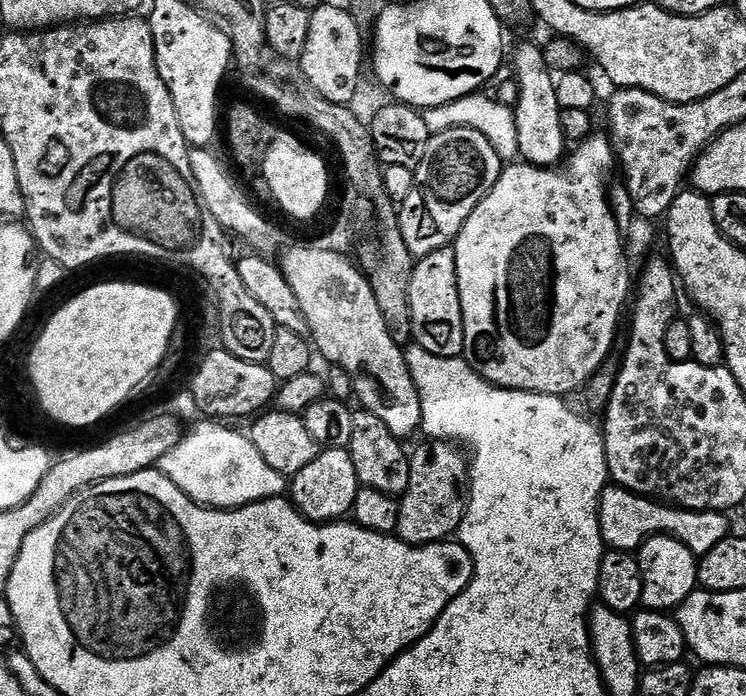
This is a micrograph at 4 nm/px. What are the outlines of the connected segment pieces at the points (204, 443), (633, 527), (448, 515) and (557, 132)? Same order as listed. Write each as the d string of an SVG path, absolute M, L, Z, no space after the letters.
M212 418L201 419L201 424L196 424L192 429L181 435L178 446L170 450L160 459L159 471L165 472L195 504L203 504L206 508L241 508L254 502L274 500L283 497L289 491L289 477L278 474L278 470L266 463L262 454L258 454L258 446L254 446L251 435L235 432L232 426L224 422L217 422Z
M609 486L600 496L600 533L609 549L635 553L652 536L668 535L678 539L699 558L730 535L729 517L722 512L695 512L639 496L619 486Z
M442 440L424 442L410 456L410 486L399 497L400 513L395 535L407 544L439 544L455 537L464 517L465 501L462 493L468 482L469 461L455 443Z
M520 44L513 56L511 53L510 64L511 60L513 66L516 67L514 79L520 88L520 97L514 107L520 156L529 164L537 164L539 168L559 165L566 156L566 151L564 152L566 141L560 122L561 107L556 93L556 81L544 61L541 45Z

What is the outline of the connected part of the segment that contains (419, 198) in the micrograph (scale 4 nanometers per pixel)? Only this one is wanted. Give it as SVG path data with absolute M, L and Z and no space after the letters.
M451 128L435 133L426 146L426 158L414 169L413 188L398 212L402 238L413 257L449 247L478 202L498 182L501 171L494 146L478 130Z

